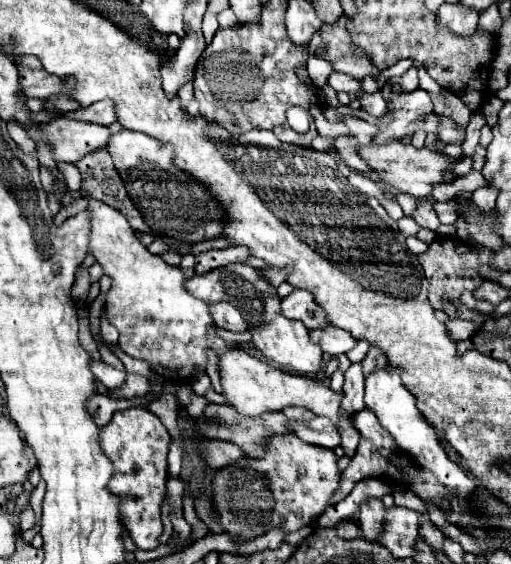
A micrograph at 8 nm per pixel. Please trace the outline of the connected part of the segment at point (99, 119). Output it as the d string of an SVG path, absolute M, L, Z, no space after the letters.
M100 100L88 108L80 108L74 112L66 112L66 118L74 118L74 120L82 120L82 122L94 122L94 124L102 124L102 126L110 126L116 122L116 114L114 114L114 106L110 100Z

